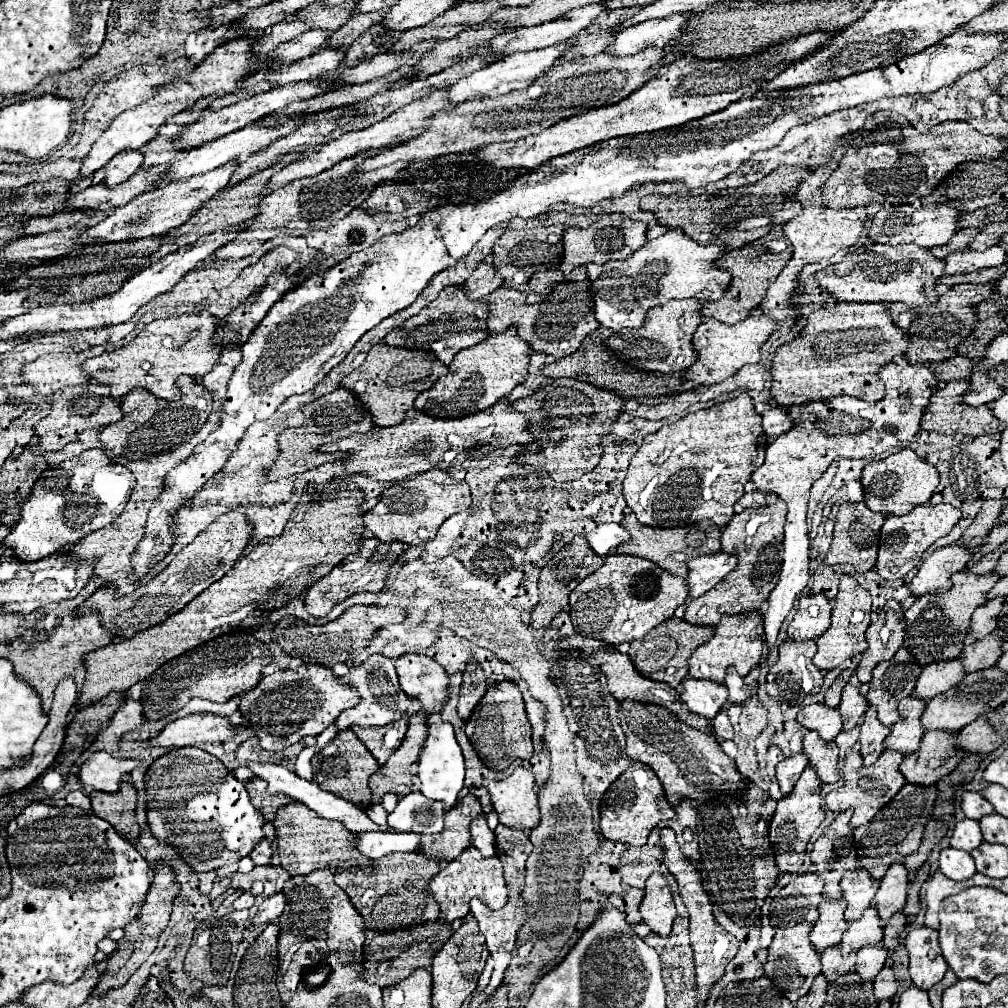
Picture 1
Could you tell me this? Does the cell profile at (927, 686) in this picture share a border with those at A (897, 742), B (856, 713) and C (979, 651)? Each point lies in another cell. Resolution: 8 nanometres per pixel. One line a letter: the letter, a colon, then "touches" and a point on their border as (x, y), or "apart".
A: touches (919, 697)
B: apart
C: touches (963, 665)

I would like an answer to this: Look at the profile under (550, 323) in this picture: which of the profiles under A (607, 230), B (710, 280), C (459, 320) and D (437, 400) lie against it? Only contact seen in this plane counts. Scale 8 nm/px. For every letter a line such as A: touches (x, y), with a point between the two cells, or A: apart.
A: touches (577, 266)
B: touches (593, 296)
C: touches (487, 316)
D: touches (516, 333)

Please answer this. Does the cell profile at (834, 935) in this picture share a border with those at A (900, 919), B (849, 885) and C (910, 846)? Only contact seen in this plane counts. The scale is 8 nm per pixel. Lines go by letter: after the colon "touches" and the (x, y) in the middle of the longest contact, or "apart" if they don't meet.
A: apart
B: touches (845, 909)
C: apart

